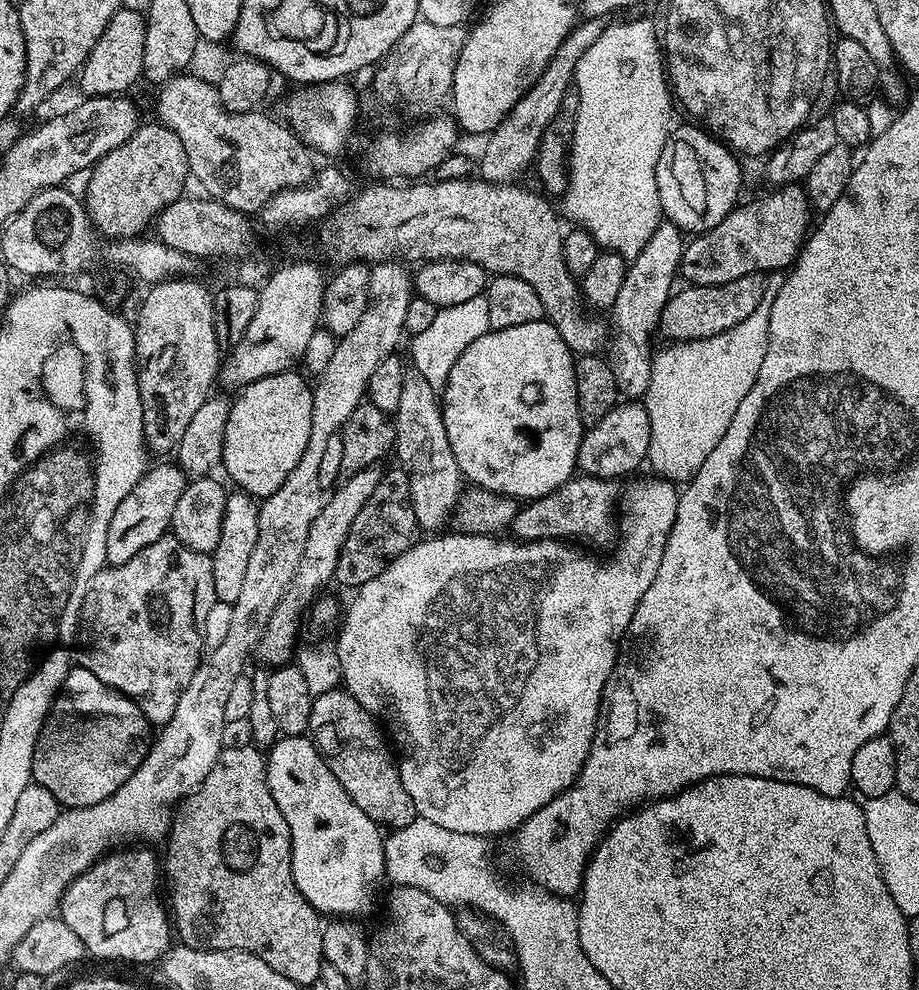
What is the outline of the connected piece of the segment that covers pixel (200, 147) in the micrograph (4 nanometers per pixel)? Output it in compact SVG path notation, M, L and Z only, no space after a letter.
M181 74L159 85L156 96L156 116L178 138L182 138L182 150L186 150L186 162L193 181L205 188L207 195L234 210L245 214L259 213L264 205L287 188L303 188L314 176L309 145L291 127L279 124L264 110L232 112L224 105L219 87L200 76Z

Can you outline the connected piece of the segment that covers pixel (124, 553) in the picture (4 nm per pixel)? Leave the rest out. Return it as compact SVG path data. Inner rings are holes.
M179 463L160 464L149 467L143 478L130 490L130 494L118 502L114 510L114 518L106 522L106 561L109 565L130 562L138 550L146 550L158 538L162 538L172 527L174 506L178 506L178 498L182 498L182 490L186 483L186 473Z

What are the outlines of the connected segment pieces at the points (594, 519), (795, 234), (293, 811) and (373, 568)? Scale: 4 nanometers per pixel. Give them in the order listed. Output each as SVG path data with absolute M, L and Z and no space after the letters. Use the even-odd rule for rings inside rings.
M583 474L573 475L571 480L558 486L558 490L537 500L527 501L512 520L511 535L521 542L526 540L554 540L557 542L589 540L592 544L609 543L608 545L611 545L618 532L618 501L622 496L621 485L618 485L616 480L603 480L597 476Z
M762 194L752 198L749 204L743 204L728 212L726 218L718 222L718 226L708 232L693 235L685 243L679 275L685 276L689 285L697 288L718 286L734 282L734 278L742 278L746 274L769 274L779 268L791 269L795 265L809 235L810 225L802 216L790 210L780 210L774 216L766 216L766 204L762 218Z
M307 735L277 739L267 749L266 763L270 794L274 794L274 802L278 810L282 810L282 818L286 818L286 826L290 826L294 886L321 917L360 918L356 916L371 910L376 900L376 891L380 888L380 880L385 879L381 825L375 824L366 814L362 814L362 810L358 810L350 794L342 790L338 778L334 778L330 766L320 757L316 745Z
M393 466L389 472L385 471L381 475L378 486L374 486L374 494L370 494L370 502L358 510L358 518L354 518L350 534L346 534L346 542L338 558L335 583L355 590L370 582L370 578L378 578L378 574L382 574L382 570L386 570L394 558L417 543L416 532L418 533L418 525L410 498L410 482L403 468Z

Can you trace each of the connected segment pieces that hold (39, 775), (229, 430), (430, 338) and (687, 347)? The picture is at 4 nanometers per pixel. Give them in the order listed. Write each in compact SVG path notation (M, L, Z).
M79 666L69 667L68 677L64 679L64 683L56 697L52 701L52 711L48 713L44 729L40 731L40 735L34 741L32 752L32 765L30 771L35 783L46 786L46 790L50 790L54 794L54 798L65 809L85 808L86 806L94 806L98 802L102 802L106 798L110 798L110 794L114 794L114 790L118 790L118 786L122 786L122 782L126 782L126 778L130 778L130 774L134 774L134 770L138 770L138 766L144 761L144 756L148 753L148 745L150 743L150 725L148 719L138 710L138 706L130 698L126 698L120 692L115 692L110 686L106 686L106 682L102 682L94 674L90 674L90 670Z
M289 370L255 380L253 384L245 384L239 389L237 400L231 401L232 409L226 422L224 435L224 455L222 468L228 471L230 479L236 483L239 491L253 497L263 498L274 494L282 482L298 466L298 458L302 458L302 450L306 450L306 442L310 438L310 414L312 413L312 388L299 376L299 371Z
M483 296L474 298L470 302L458 302L458 306L439 309L434 322L430 322L430 327L422 330L422 334L411 337L412 364L416 367L413 368L415 375L421 376L433 390L443 389L450 378L450 370L454 370L454 362L458 362L458 358L462 358L462 350L466 350L466 346L470 346L470 342L482 338L488 331L490 331L490 318L484 315Z
M765 302L756 307L750 318L738 322L738 326L705 340L669 343L669 348L653 359L652 381L648 393L642 397L643 406L650 418L650 450L647 463L652 464L656 471L653 473L659 474L665 480L687 482L700 469L702 462L706 462L710 450L714 450L714 446L722 442L722 434L726 434L726 426L730 426L734 410L738 410L742 398L750 394L750 386L754 386L758 378L762 358L766 358L769 322L770 303Z

